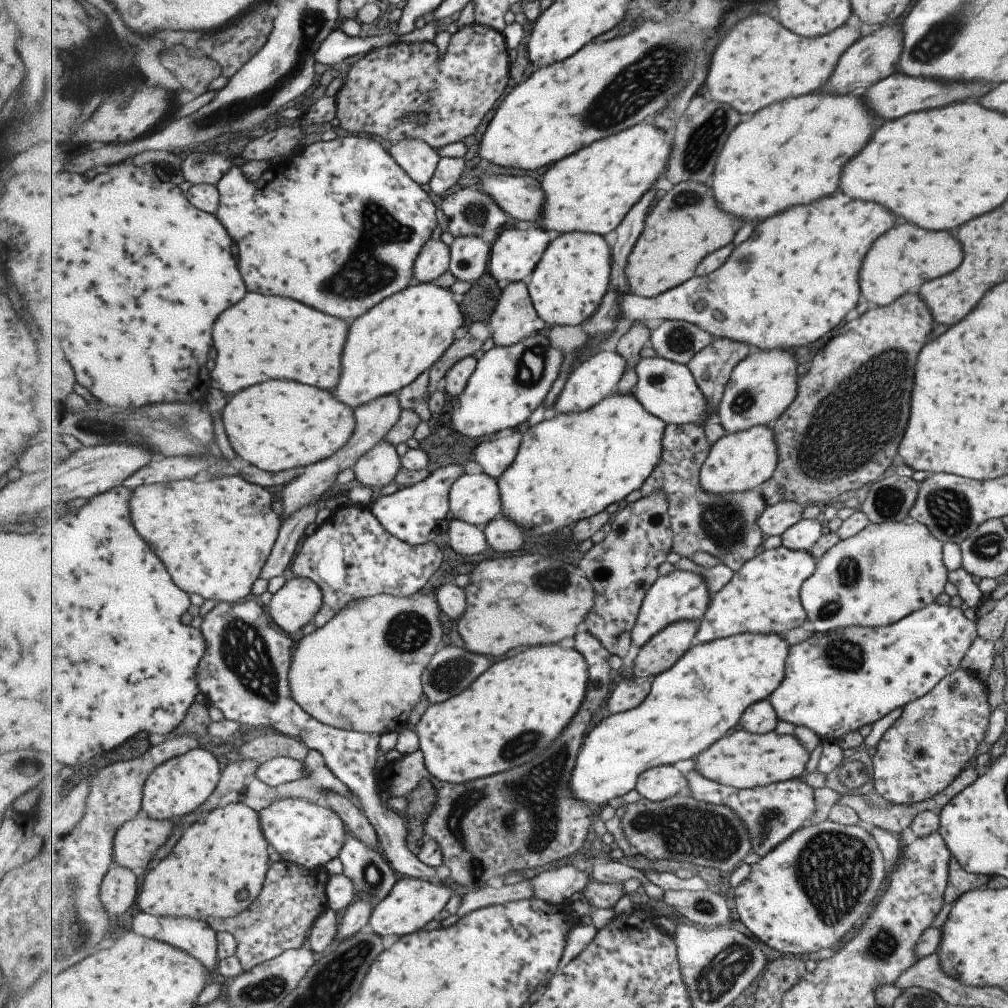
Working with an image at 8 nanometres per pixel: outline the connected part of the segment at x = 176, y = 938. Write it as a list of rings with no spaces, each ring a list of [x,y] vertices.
[[[159,917],[161,932],[155,939],[162,940],[173,946],[184,949],[199,958],[205,968],[209,968],[210,982],[215,982],[219,977],[213,975],[213,968],[217,966],[218,933],[205,920],[197,920],[189,917]]]

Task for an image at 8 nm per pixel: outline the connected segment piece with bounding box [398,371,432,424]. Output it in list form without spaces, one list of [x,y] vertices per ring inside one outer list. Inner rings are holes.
[[[425,371],[413,384],[398,392],[401,406],[405,410],[415,410],[421,416],[421,422],[426,424],[431,420],[429,410],[429,382],[431,382],[430,371]]]

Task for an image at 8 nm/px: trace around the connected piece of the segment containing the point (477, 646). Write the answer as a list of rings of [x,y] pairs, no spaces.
[[[541,554],[490,558],[480,562],[469,576],[471,583],[464,588],[467,592],[467,610],[457,626],[467,644],[466,648],[485,656],[501,658],[511,650],[519,652],[523,646],[555,645],[565,638],[575,638],[584,627],[589,612],[596,607],[596,589],[579,566]]]

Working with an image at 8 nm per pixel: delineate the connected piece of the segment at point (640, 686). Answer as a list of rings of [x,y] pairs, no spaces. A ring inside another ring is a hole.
[[[631,678],[626,682],[620,682],[607,703],[611,715],[629,712],[629,710],[641,706],[652,691],[652,681],[649,678],[644,681]]]

